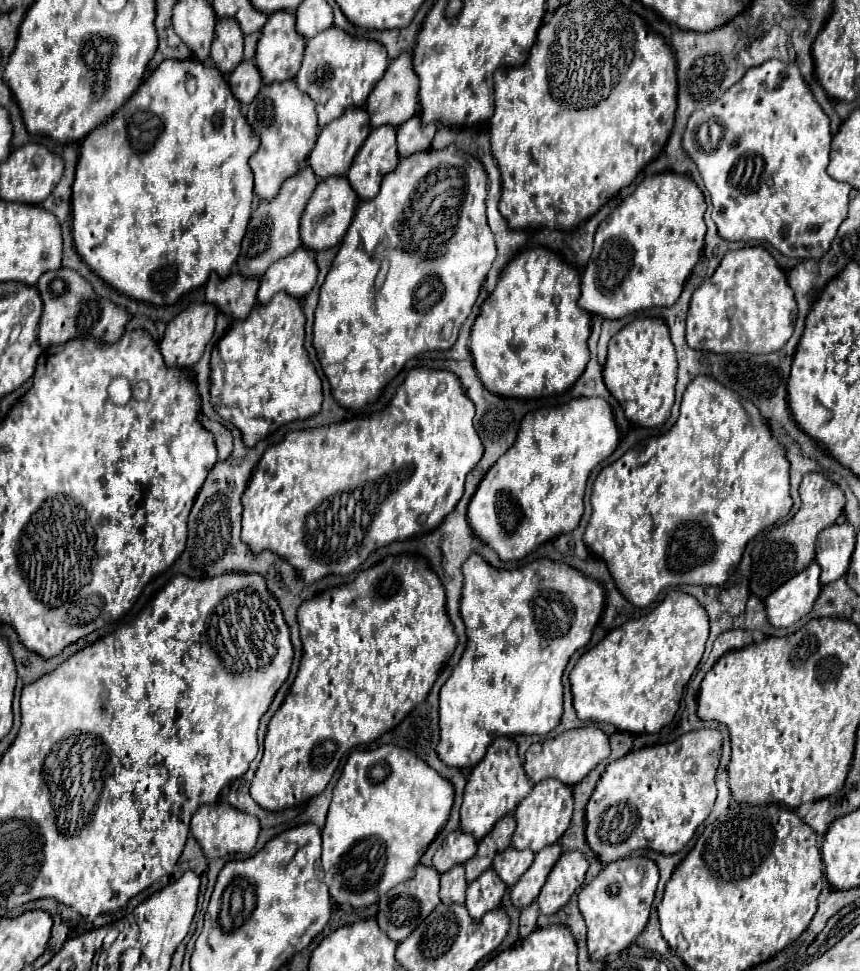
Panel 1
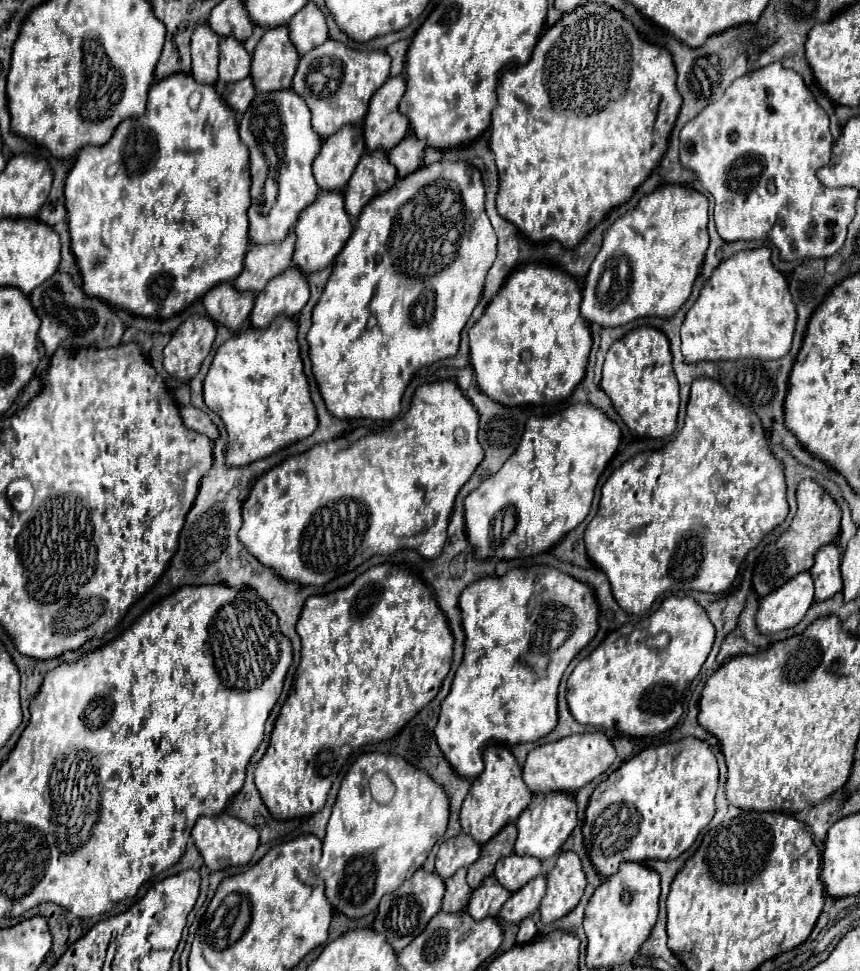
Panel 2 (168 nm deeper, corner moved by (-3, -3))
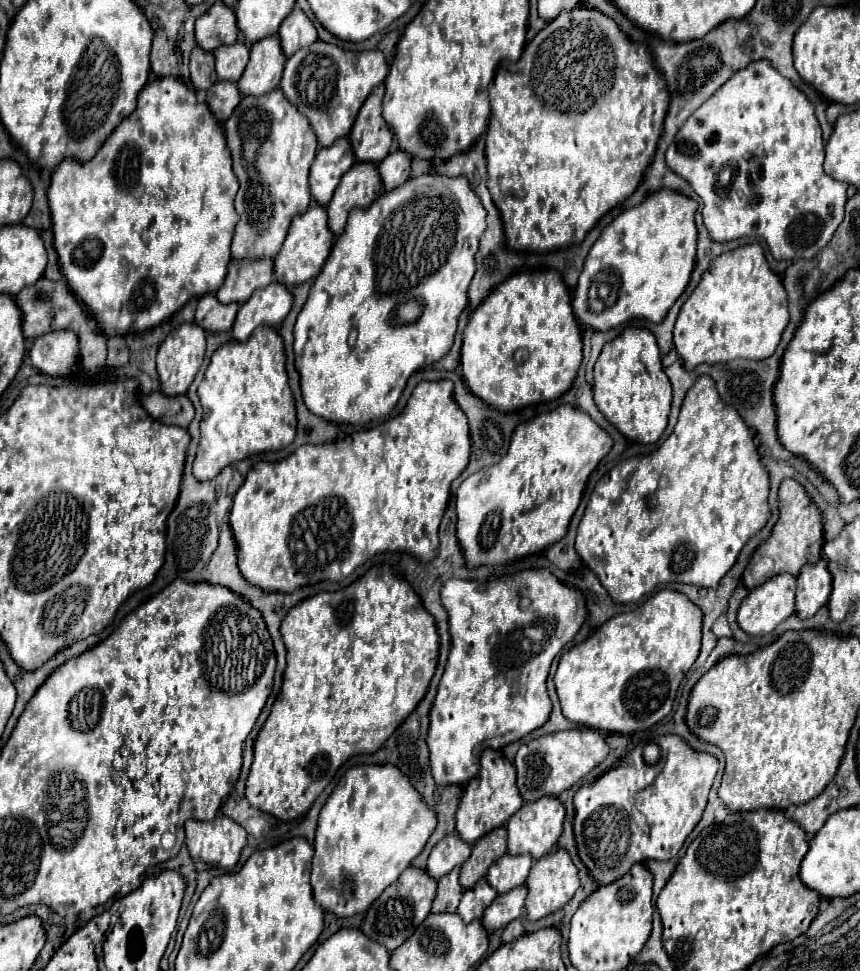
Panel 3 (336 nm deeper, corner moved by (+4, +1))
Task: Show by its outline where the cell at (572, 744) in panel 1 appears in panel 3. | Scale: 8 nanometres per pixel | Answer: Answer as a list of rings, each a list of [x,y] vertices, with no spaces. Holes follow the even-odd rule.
[[[571,729],[553,735],[543,735],[529,743],[523,743],[515,757],[517,787],[525,801],[537,801],[545,795],[559,795],[573,787],[593,767],[597,767],[609,753],[603,735],[595,729]]]

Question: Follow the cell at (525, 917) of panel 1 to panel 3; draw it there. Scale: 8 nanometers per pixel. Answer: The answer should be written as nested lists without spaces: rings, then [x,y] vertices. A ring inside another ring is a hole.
[[[515,919],[515,921],[511,921],[511,923],[505,927],[505,931],[503,931],[503,943],[515,941],[515,939],[517,939],[517,937],[521,937],[523,933],[525,933],[525,929],[523,929],[521,921],[519,921],[519,919]]]

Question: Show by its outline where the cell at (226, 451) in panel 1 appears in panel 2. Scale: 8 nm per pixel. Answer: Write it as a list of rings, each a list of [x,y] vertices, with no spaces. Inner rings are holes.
[[[180,405],[180,415],[182,415],[182,421],[188,429],[194,429],[202,435],[206,435],[208,439],[218,439],[218,429],[216,425],[210,421],[210,417],[202,411],[202,409],[196,409],[192,405]]]

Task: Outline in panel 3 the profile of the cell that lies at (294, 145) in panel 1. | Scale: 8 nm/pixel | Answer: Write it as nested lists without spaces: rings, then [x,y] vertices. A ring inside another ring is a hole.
[[[281,89],[259,99],[243,97],[223,127],[233,155],[233,169],[241,183],[235,197],[241,219],[233,235],[231,255],[233,259],[275,257],[287,237],[291,217],[307,211],[311,203],[307,177],[317,153],[317,137],[309,121],[293,109]]]

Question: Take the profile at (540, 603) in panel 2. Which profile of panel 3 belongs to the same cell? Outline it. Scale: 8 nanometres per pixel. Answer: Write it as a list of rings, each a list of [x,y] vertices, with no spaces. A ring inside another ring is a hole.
[[[525,569],[519,571],[519,577],[505,575],[491,583],[449,579],[441,589],[441,603],[449,613],[451,653],[431,709],[427,745],[437,783],[465,785],[479,773],[477,761],[483,749],[503,749],[547,723],[551,701],[545,681],[551,661],[579,633],[587,617],[587,605],[579,589],[567,587],[549,569]]]

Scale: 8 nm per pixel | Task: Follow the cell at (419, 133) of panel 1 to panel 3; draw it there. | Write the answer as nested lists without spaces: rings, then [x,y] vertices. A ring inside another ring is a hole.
[[[393,149],[379,165],[377,169],[381,171],[381,181],[385,183],[385,189],[399,187],[411,177],[411,155],[401,149]]]

